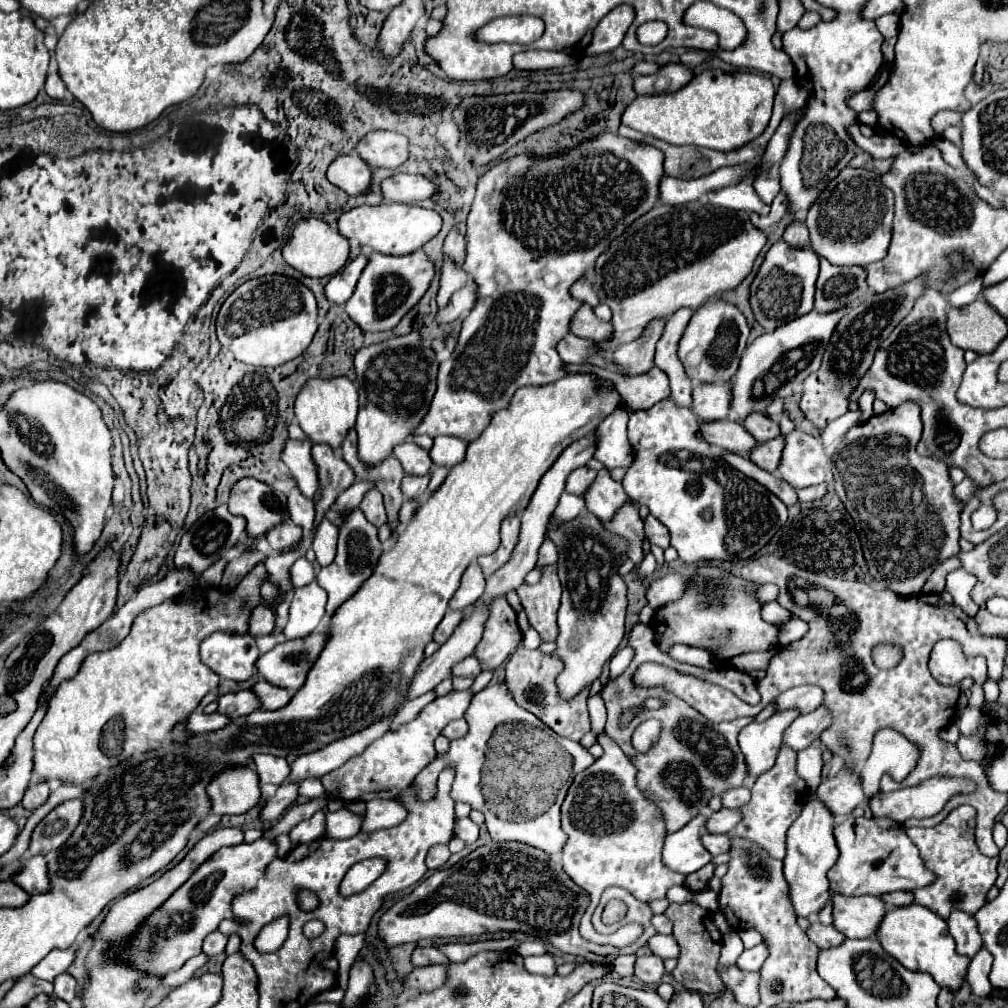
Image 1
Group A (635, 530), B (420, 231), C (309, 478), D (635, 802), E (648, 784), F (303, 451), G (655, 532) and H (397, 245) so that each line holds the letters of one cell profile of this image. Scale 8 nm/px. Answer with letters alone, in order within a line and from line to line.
A
B H
C F
D
E
G

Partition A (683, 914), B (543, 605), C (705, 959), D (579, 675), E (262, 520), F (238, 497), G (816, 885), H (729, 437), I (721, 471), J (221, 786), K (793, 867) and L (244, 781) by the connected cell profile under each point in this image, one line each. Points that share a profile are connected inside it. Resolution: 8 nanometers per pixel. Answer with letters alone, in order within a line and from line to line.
A C
B
D
E F
G K
H
I
J L

